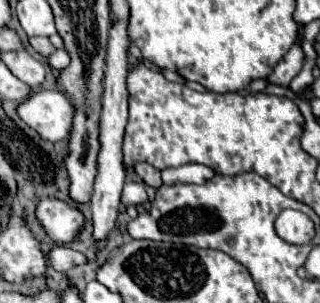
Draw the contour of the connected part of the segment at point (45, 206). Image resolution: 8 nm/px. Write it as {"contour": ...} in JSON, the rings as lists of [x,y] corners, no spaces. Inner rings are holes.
{"contour":[[[44,197],[36,205],[36,219],[56,245],[68,245],[84,227],[84,213],[56,197]]]}

